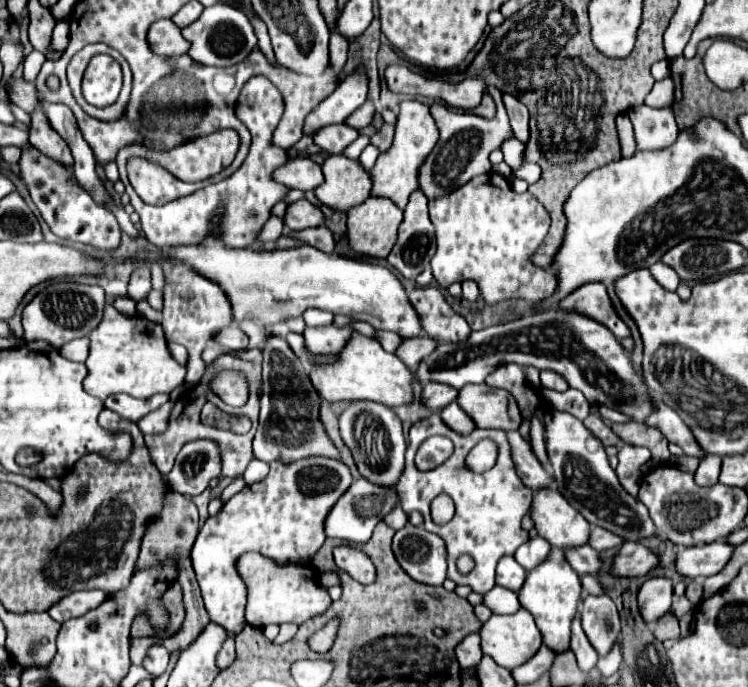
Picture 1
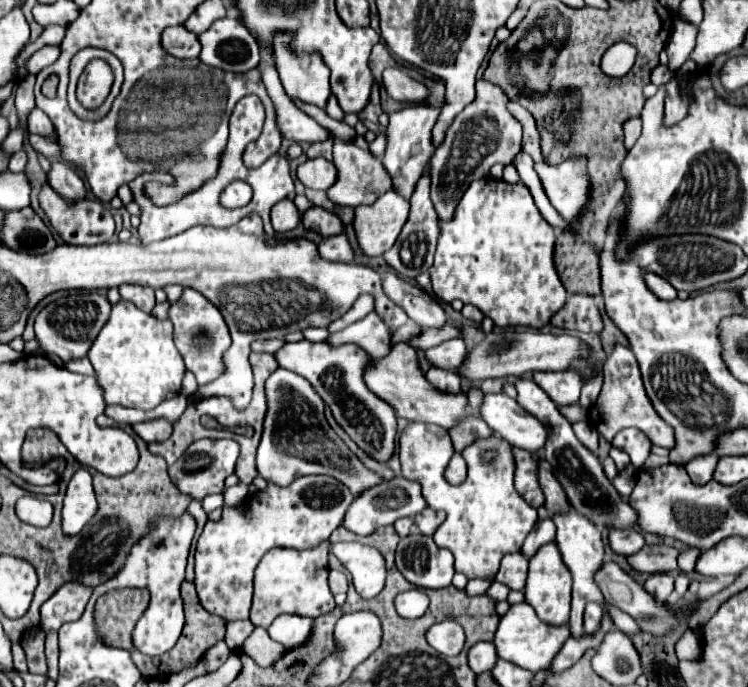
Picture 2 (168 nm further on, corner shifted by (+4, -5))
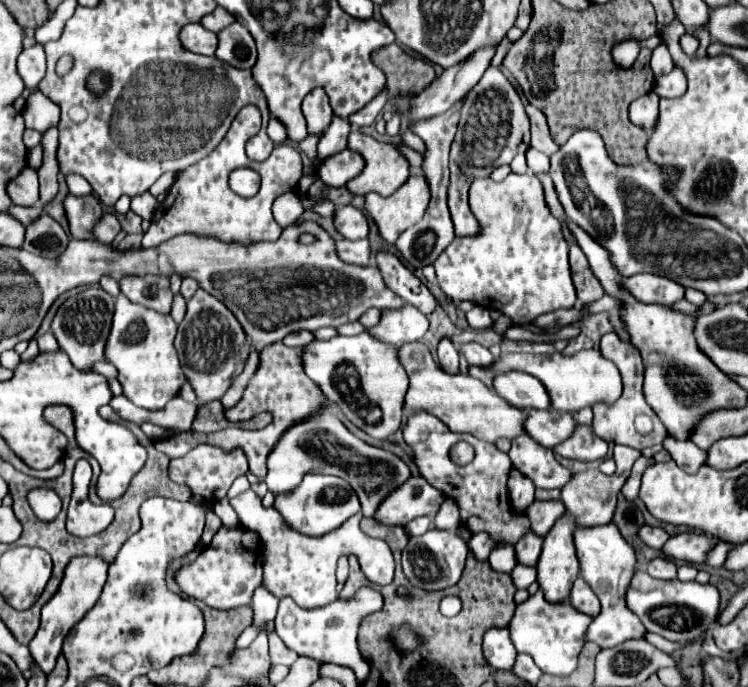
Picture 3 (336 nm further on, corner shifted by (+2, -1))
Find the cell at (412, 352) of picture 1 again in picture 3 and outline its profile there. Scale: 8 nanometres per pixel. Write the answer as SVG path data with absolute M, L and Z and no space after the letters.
M469 342L459 346L459 354L471 364L471 366L489 366L493 362L493 356L489 354L487 348L483 348L477 342Z

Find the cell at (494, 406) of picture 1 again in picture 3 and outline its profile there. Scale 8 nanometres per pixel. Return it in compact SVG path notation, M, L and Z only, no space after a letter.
M527 408L525 412L527 420L523 422L523 428L527 436L531 436L545 448L555 448L573 434L575 420L567 412L555 412L555 410L543 412L535 408Z

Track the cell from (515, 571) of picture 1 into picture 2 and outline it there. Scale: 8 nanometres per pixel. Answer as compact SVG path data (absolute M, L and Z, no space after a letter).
M521 552L509 554L501 560L501 568L495 580L507 584L511 590L523 590L527 580L527 568L529 568L529 558L525 554Z

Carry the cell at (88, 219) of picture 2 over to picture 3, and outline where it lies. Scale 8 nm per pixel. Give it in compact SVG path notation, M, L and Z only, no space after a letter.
M103 212L101 220L97 220L97 222L95 222L93 236L95 236L95 238L99 238L99 240L103 240L105 244L111 244L111 242L115 240L115 236L119 234L119 230L121 230L119 220L117 220L113 214Z

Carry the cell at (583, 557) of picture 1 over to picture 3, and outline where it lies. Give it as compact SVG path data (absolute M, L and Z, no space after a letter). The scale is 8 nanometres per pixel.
M635 570L625 594L627 608L637 614L649 632L655 632L673 642L687 642L703 636L719 614L719 592L711 584L655 580L645 570Z

